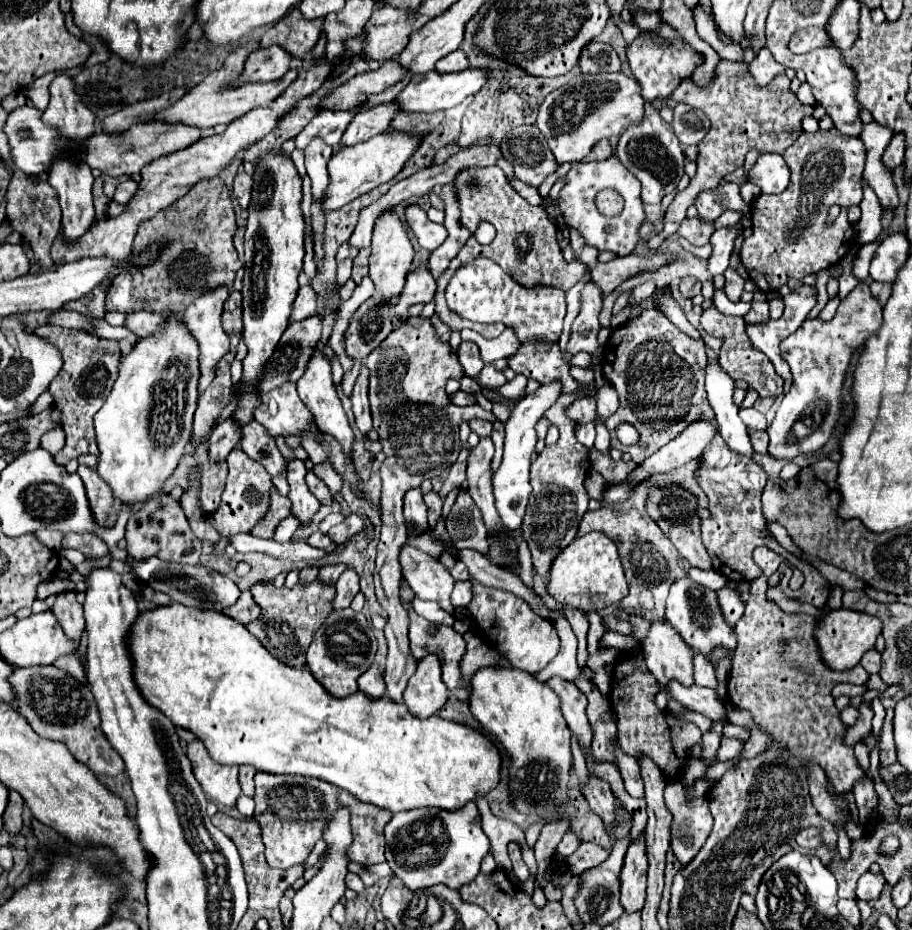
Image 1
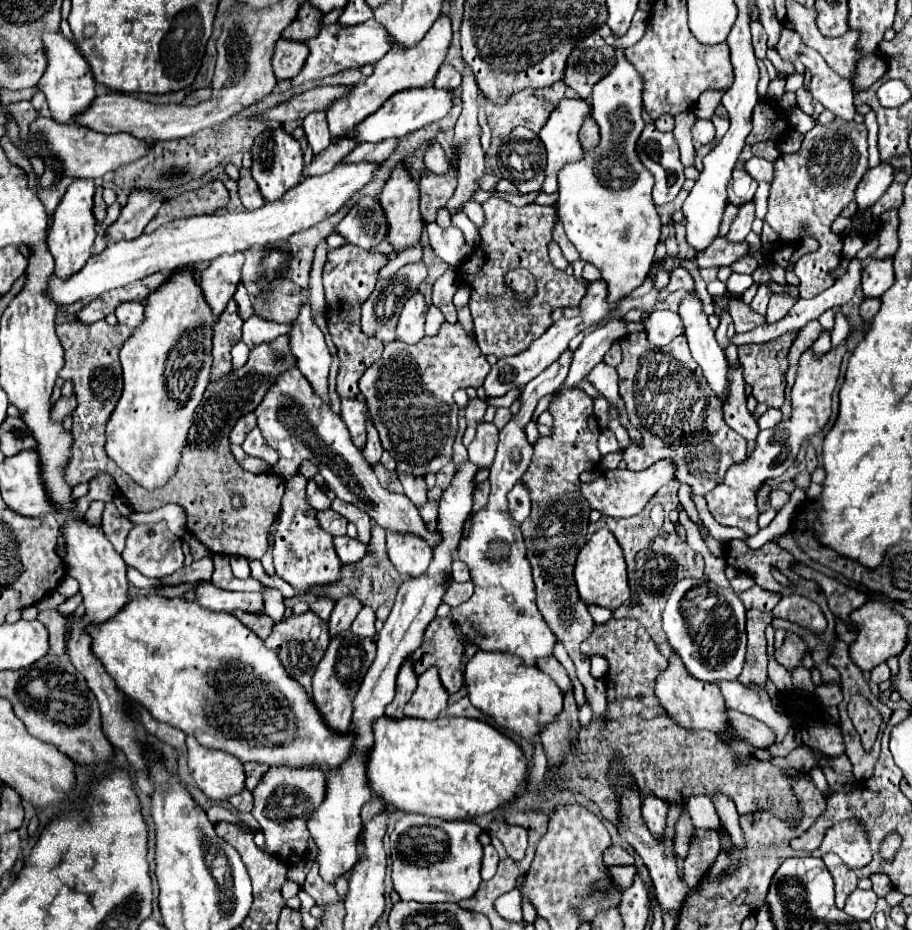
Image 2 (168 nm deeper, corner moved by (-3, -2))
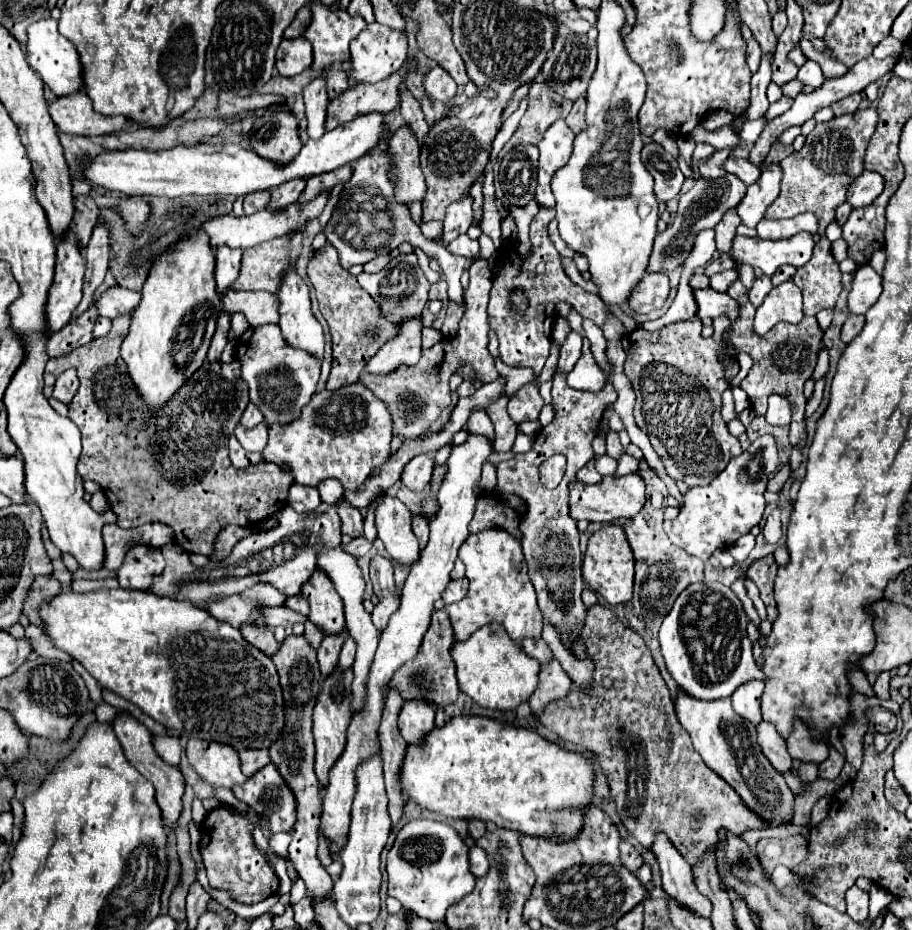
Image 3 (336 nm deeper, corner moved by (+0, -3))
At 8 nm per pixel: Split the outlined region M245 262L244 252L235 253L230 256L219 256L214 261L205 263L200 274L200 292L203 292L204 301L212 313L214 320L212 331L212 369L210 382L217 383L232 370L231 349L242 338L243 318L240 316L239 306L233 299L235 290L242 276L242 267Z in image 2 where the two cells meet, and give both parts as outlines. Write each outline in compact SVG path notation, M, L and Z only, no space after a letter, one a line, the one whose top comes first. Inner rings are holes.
M244 252L230 256L219 256L214 261L205 263L200 274L200 292L212 313L212 320L217 322L227 308L242 276L245 262Z
M232 298L219 320L214 322L212 331L212 369L210 382L217 383L232 370L231 349L242 338L243 318L239 306Z

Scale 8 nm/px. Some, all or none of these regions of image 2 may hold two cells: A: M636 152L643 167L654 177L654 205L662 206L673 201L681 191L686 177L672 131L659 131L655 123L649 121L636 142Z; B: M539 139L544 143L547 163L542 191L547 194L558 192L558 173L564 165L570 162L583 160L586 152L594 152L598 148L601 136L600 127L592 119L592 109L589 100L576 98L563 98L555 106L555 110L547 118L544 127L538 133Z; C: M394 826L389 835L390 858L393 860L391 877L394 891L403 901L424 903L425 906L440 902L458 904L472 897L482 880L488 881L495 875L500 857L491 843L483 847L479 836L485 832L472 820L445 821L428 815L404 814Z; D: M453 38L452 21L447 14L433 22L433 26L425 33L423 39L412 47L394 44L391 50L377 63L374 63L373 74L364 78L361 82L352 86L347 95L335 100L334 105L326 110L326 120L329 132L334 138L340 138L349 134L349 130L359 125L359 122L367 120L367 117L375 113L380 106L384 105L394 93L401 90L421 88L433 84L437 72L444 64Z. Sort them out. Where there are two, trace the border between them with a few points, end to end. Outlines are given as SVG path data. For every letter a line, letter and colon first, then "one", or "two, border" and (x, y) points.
A: one
B: two, border (591, 119), (587, 119), (578, 132), (580, 145), (585, 152)
C: two, border (484, 847), (480, 867), (482, 879)
D: one

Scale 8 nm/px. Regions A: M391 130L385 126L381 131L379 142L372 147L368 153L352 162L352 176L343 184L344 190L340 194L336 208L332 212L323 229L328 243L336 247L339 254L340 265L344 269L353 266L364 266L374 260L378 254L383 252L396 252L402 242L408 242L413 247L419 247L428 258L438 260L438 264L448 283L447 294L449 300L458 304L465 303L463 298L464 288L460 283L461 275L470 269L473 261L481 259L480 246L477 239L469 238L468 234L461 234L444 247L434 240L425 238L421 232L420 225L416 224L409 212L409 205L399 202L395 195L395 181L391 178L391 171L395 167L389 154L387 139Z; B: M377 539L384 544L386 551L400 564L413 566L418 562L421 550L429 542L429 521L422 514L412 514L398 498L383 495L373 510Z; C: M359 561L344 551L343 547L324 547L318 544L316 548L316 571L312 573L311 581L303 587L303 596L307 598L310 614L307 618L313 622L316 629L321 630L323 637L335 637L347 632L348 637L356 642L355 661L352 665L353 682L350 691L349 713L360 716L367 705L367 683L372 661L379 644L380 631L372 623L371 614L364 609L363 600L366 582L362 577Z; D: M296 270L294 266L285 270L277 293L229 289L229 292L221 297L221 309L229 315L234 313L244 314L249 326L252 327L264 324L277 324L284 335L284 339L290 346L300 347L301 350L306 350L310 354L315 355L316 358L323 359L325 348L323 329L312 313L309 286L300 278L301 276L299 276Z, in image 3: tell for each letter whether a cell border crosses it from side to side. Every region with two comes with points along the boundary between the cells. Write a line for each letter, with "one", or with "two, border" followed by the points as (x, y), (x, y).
A: two, border (447, 247), (452, 253), (468, 257), (472, 261)
B: two, border (415, 514), (410, 524), (420, 551)
C: two, border (317, 570), (331, 582), (340, 598), (346, 631)
D: two, border (277, 293), (276, 310), (279, 314), (277, 323)

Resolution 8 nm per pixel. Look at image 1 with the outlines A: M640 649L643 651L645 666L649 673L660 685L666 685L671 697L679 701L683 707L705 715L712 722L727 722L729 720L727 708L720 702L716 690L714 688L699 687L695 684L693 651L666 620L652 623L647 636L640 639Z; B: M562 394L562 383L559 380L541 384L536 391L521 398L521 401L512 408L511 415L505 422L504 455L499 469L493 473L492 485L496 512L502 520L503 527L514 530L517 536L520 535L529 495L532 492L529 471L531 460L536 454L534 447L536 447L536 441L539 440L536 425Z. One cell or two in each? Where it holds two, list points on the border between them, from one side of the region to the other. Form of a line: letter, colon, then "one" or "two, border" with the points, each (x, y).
A: two, border (694, 684), (686, 686), (677, 680), (672, 680), (667, 686)
B: one

